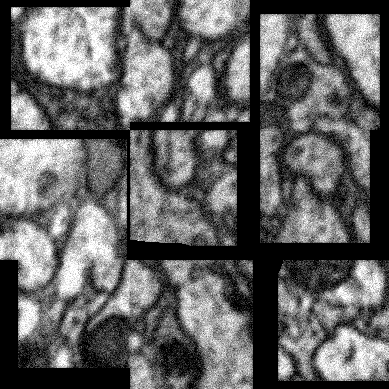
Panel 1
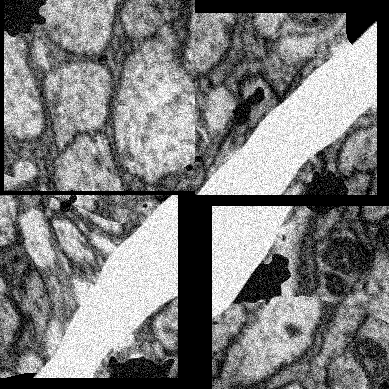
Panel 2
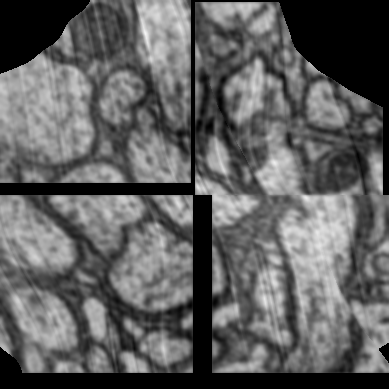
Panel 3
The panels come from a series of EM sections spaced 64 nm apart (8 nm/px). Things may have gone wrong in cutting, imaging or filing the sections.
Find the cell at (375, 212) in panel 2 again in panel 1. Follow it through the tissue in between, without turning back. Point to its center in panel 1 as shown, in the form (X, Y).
(140, 284)

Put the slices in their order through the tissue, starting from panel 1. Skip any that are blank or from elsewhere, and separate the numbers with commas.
1, 3, 2

